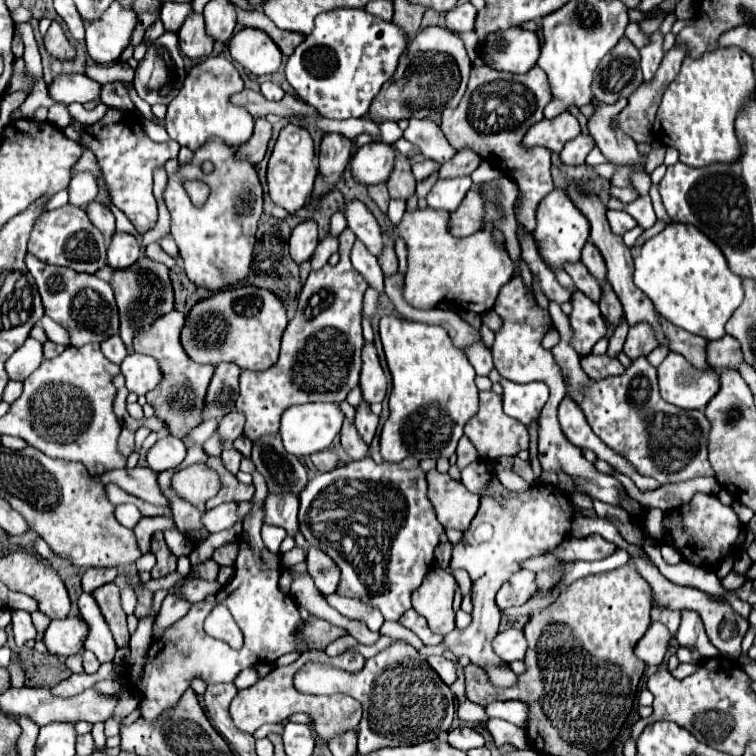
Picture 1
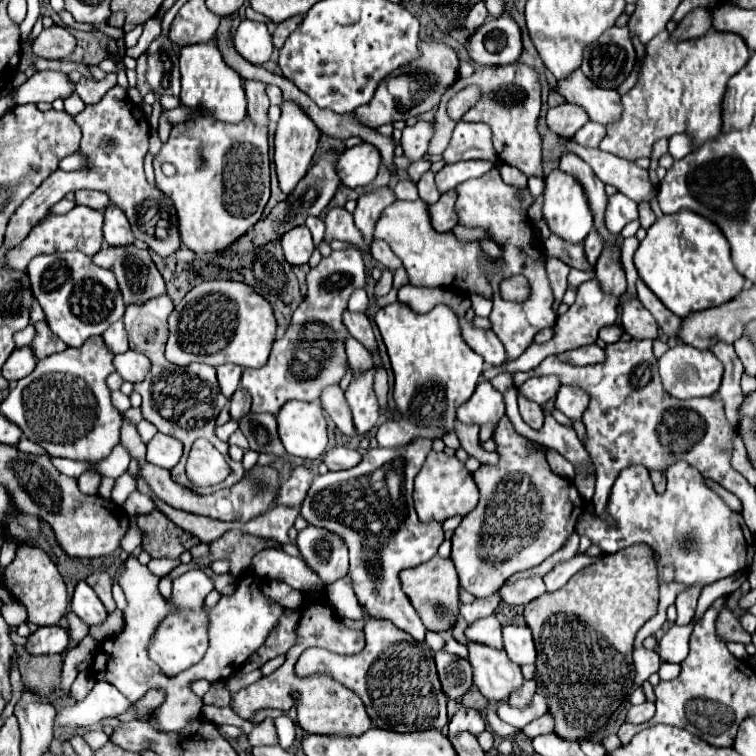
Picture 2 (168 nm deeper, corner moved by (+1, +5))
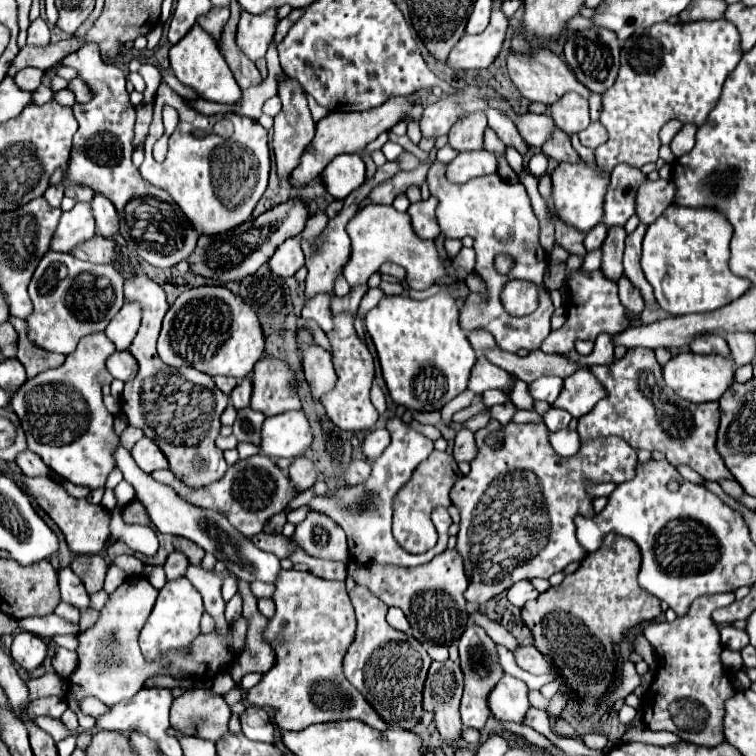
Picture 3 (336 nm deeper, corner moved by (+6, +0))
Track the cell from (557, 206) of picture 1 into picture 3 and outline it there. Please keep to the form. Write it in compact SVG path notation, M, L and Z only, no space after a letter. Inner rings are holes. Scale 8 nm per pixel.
M583 159L579 163L559 163L559 167L553 171L555 215L585 233L593 229L603 217L603 197L609 187L609 175L609 171L597 165L589 165Z

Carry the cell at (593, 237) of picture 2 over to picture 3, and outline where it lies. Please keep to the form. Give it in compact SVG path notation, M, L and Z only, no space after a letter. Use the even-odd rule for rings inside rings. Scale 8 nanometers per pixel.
M599 223L597 227L593 227L593 229L587 233L587 237L585 237L585 249L587 249L587 251L599 249L599 247L603 245L605 237L607 237L607 227L605 227L603 223Z

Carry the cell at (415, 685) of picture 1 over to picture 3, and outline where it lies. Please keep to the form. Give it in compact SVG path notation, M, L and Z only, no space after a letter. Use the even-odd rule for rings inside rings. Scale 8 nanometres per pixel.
M355 585L349 591L349 597L357 615L357 631L343 661L345 677L363 693L363 697L373 705L385 723L413 729L423 713L423 683L431 665L431 657L415 637L389 627L385 621L387 605L373 597L369 589Z

